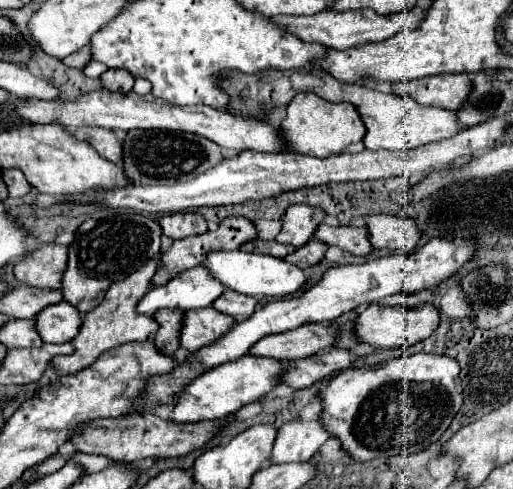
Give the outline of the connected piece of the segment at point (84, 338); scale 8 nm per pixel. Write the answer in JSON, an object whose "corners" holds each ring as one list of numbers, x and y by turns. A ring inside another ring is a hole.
{"corners":[[158,258,150,260,140,270,136,270,134,274,124,278,122,282,114,282,108,288,104,300,82,318,82,328,80,328,78,336,72,340,74,352,70,356,56,356,50,362,50,366,54,370,62,370,66,376,70,376,70,374,76,374,76,372,84,370,86,366,94,364,96,358,100,354,104,354,106,350,112,350,112,348,128,344,128,342,144,342,144,340,148,340,158,330,158,324,154,322,152,316,138,314,136,312,136,304,146,294,146,290,150,288,150,280,152,280,156,268,158,268]]}

